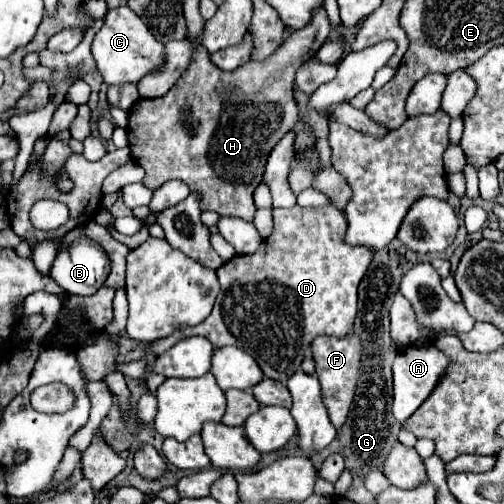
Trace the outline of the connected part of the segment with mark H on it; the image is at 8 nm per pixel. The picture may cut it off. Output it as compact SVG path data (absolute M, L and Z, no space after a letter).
M319 8L313 22L299 32L291 32L271 58L243 64L235 72L215 68L209 54L197 48L193 62L175 88L159 98L141 98L129 110L127 138L133 160L145 168L143 184L155 190L179 178L193 194L199 194L201 210L237 216L247 222L255 216L255 228L261 238L267 238L271 234L271 210L257 210L253 192L263 180L267 152L299 120L293 100L295 72L323 46L329 30L327 14Z

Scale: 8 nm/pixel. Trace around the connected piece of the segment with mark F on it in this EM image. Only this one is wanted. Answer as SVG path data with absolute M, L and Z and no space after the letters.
M355 332L347 334L345 338L321 336L321 338L315 338L311 342L311 350L313 350L315 372L317 372L317 378L321 382L325 406L329 410L331 422L335 424L335 428L339 428L343 424L343 420L347 418L347 412L351 408L355 390L357 390L359 366L361 366L361 358L363 358L363 342L359 336L355 336Z

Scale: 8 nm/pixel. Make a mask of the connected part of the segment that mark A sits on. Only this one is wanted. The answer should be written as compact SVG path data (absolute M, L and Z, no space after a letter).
M411 346L399 354L393 362L393 416L403 422L407 420L435 390L439 380L449 372L451 360L445 352L431 346Z

